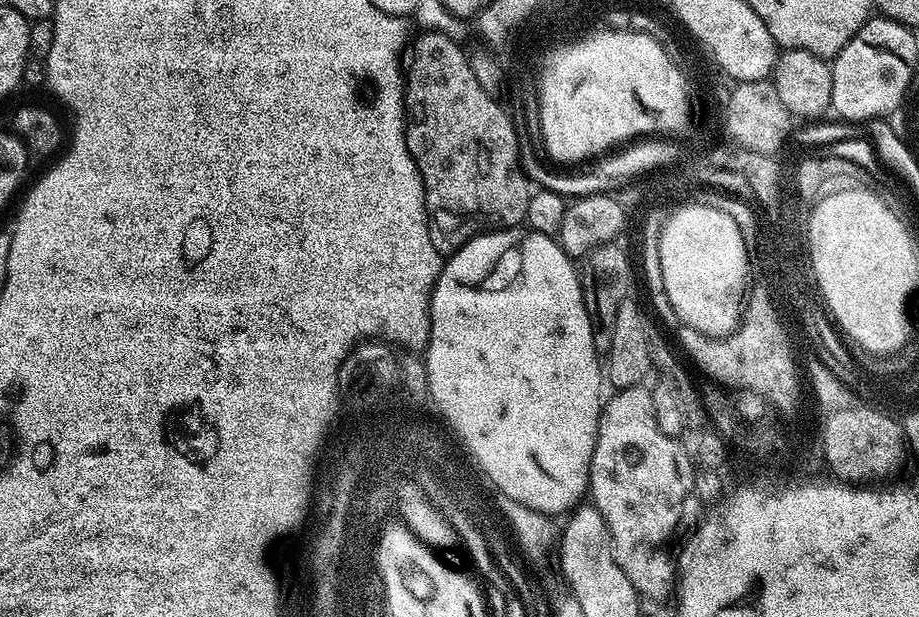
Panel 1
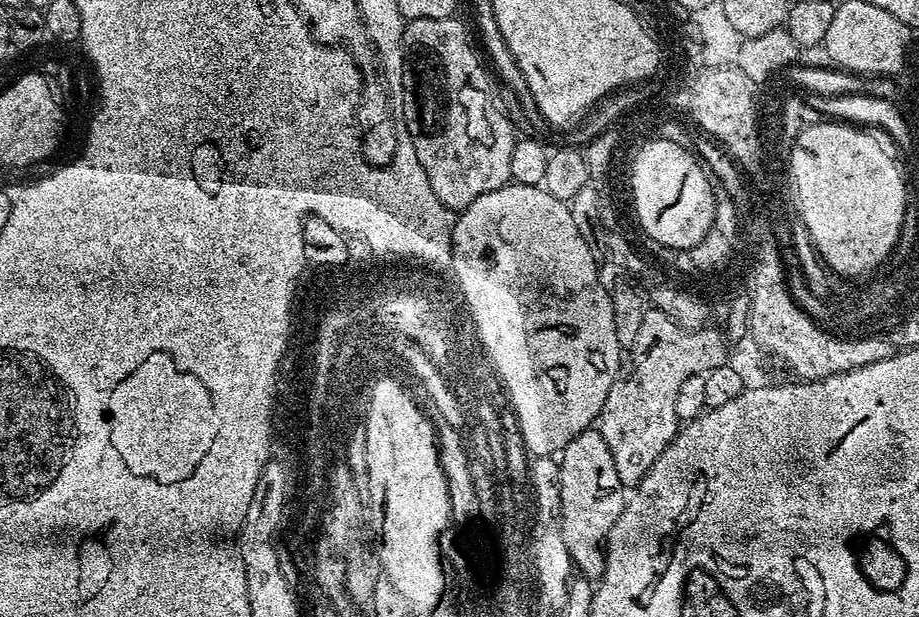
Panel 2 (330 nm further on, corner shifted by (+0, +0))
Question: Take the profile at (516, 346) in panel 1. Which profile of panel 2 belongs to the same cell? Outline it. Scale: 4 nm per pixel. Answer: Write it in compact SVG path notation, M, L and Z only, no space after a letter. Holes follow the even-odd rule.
M511 182L490 194L482 194L468 208L455 217L452 225L452 267L451 275L462 285L462 294L468 296L471 312L476 312L478 335L484 336L487 352L492 352L494 366L500 367L502 382L508 384L512 411L516 414L524 446L533 457L552 456L563 452L564 447L578 434L585 432L599 421L600 411L606 402L610 386L618 379L622 349L618 334L614 334L614 306L610 292L600 281L600 269L593 245L574 226L572 209L565 201L554 198L540 186L526 186Z

